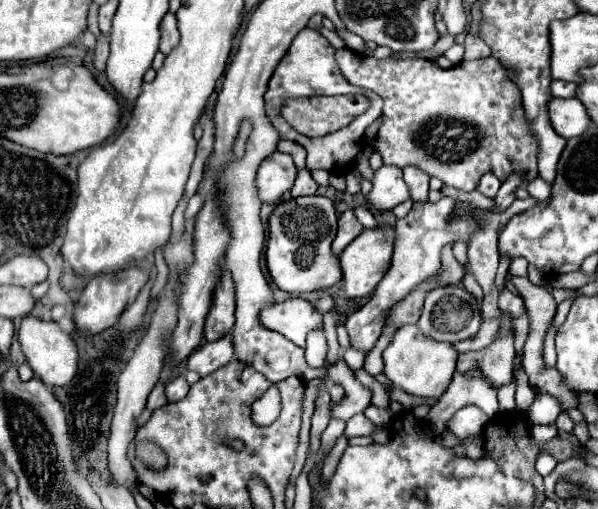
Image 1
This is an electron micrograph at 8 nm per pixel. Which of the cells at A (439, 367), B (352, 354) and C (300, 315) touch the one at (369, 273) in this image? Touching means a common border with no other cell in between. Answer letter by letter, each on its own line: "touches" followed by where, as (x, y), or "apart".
A: apart
B: apart
C: apart

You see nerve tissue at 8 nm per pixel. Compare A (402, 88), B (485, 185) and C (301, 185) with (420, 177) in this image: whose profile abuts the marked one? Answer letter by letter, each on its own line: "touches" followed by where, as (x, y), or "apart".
A: touches (418, 168)
B: apart
C: apart

